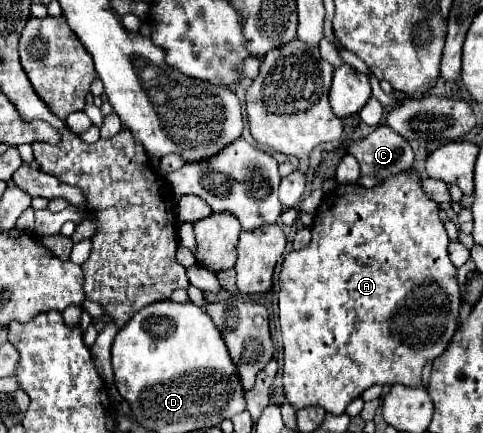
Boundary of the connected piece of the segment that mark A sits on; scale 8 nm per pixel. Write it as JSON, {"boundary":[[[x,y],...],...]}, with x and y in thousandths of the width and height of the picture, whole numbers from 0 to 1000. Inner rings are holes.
{"boundary":[[[861,390],[832,395],[770,436],[749,432],[745,423],[696,427],[692,436],[683,436],[671,450],[667,473],[658,478],[658,487],[650,497],[642,566],[621,580],[596,584],[592,598],[584,603],[580,635],[576,635],[576,658],[580,658],[580,677],[576,677],[580,723],[576,723],[576,732],[580,732],[580,769],[584,769],[584,797],[588,797],[588,852],[584,852],[588,908],[592,908],[592,921],[613,945],[625,945],[638,935],[667,935],[679,954],[708,958],[716,935],[729,921],[745,917],[762,894],[770,894],[778,885],[787,885],[787,889],[836,885],[836,889],[861,894],[870,885],[878,838],[894,834],[911,815],[919,815],[928,788],[936,783],[936,774],[944,764],[944,732],[952,718],[952,658],[944,649],[944,617],[928,598],[932,552],[928,552],[923,529],[907,501],[907,487],[911,487],[911,473],[899,469],[878,446],[874,409]]]}

